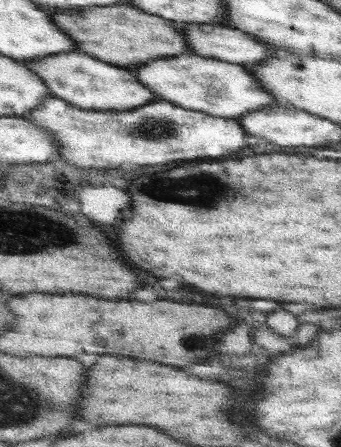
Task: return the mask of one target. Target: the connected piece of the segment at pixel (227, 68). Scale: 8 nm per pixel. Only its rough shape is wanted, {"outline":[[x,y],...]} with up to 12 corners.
{"outline":[[189,54],[130,67],[158,98],[237,119],[277,104],[248,67]]}

